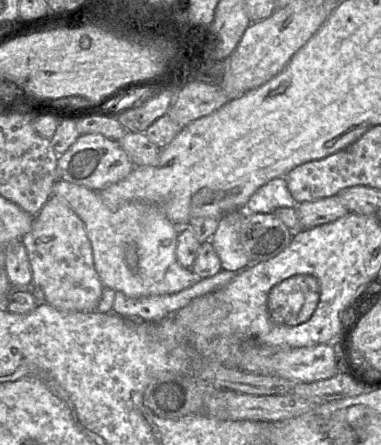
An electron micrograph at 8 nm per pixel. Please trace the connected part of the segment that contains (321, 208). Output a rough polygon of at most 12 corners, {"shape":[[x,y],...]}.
{"shape":[[337,195],[297,204],[303,230],[349,213]]}

